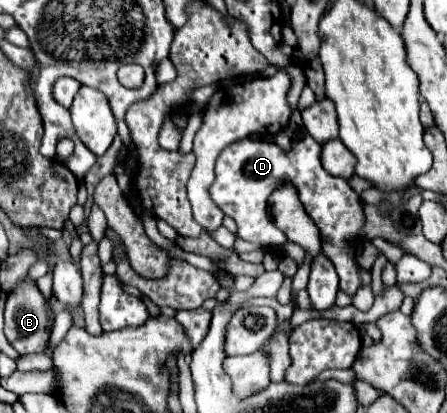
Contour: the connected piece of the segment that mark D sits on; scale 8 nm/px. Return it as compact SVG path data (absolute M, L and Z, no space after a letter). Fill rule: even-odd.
M304 133L302 139L294 141L292 149L284 153L276 143L242 139L226 147L216 161L216 179L210 187L212 201L236 221L238 237L252 243L262 243L264 247L276 251L286 243L286 235L272 223L268 215L268 197L282 185L282 181L292 181L302 195L308 215L314 219L320 233L328 239L322 243L324 255L336 265L340 275L340 289L354 295L360 287L360 275L352 259L352 243L360 233L364 223L360 197L350 189L348 181L342 177L332 177L320 165L320 145ZM274 243L274 245L272 245Z

